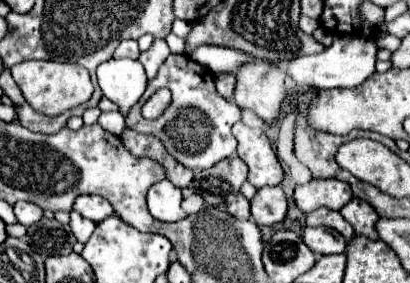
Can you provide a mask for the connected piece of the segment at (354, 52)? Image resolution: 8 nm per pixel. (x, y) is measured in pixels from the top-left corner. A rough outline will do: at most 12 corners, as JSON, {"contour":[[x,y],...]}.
{"contour":[[371,37],[279,61],[297,85],[357,87],[375,73]]}

